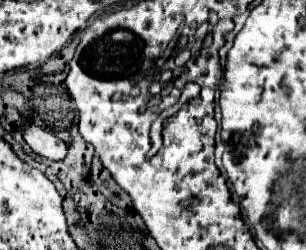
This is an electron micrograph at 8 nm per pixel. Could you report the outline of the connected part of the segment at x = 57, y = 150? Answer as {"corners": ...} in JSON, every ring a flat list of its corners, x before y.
{"corners":[[34,123,24,131,24,141,34,153,52,161,62,161,68,155,68,147,64,141,60,141,52,131,42,129]]}

